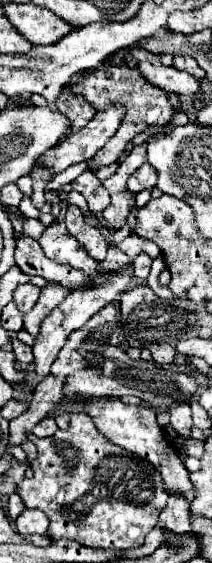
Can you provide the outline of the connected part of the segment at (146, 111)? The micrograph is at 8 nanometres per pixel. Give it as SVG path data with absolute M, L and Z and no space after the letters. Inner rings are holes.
M126 66L108 68L97 68L97 70L91 70L91 72L85 72L85 74L75 74L73 84L69 86L71 92L75 94L81 94L87 102L91 102L97 110L103 110L105 106L115 106L115 104L121 104L127 108L127 114L121 122L121 128L117 130L117 134L97 152L97 156L93 160L89 160L89 164L113 164L121 152L125 150L125 146L131 142L131 138L139 132L143 132L147 126L163 126L163 124L169 124L175 108L171 106L169 102L169 94L159 90L157 86L151 86L137 68L129 68Z

